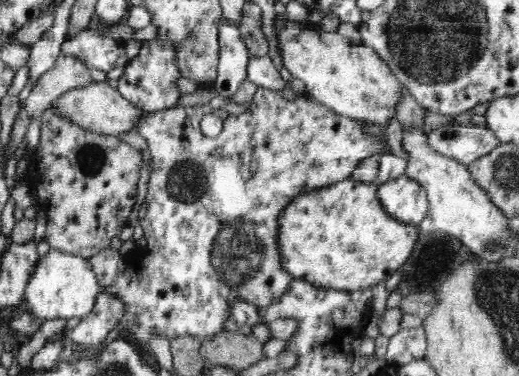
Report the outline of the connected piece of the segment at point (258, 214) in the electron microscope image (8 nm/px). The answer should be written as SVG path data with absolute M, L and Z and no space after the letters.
M258 87L250 101L251 103L247 103L247 107L243 107L243 111L239 111L239 114L229 114L223 122L221 132L214 137L207 137L199 127L201 119L213 111L208 104L193 107L175 106L168 110L148 112L137 123L137 131L146 139L149 153L153 156L148 192L144 203L139 207L139 223L143 227L143 247L126 245L119 251L115 251L115 247L103 247L102 251L90 255L86 260L91 271L97 276L100 293L112 295L124 307L114 327L119 327L119 325L123 325L123 329L127 327L127 331L124 331L123 335L131 342L137 343L141 349L150 350L148 344L151 343L153 337L167 337L167 340L175 340L189 336L201 341L215 338L224 331L225 323L233 317L231 305L237 301L244 301L258 309L267 309L269 305L281 301L297 281L284 267L281 260L280 232L282 227L280 227L280 221L286 213L286 208L289 208L299 198L299 195L311 195L315 191L321 191L325 187L351 178L355 169L359 169L359 165L365 159L369 159L373 155L383 156L393 153L391 144L389 144L389 136L386 133L382 136L367 134L361 120L337 115L332 109L313 97L295 95L292 98L285 98L281 92Z

